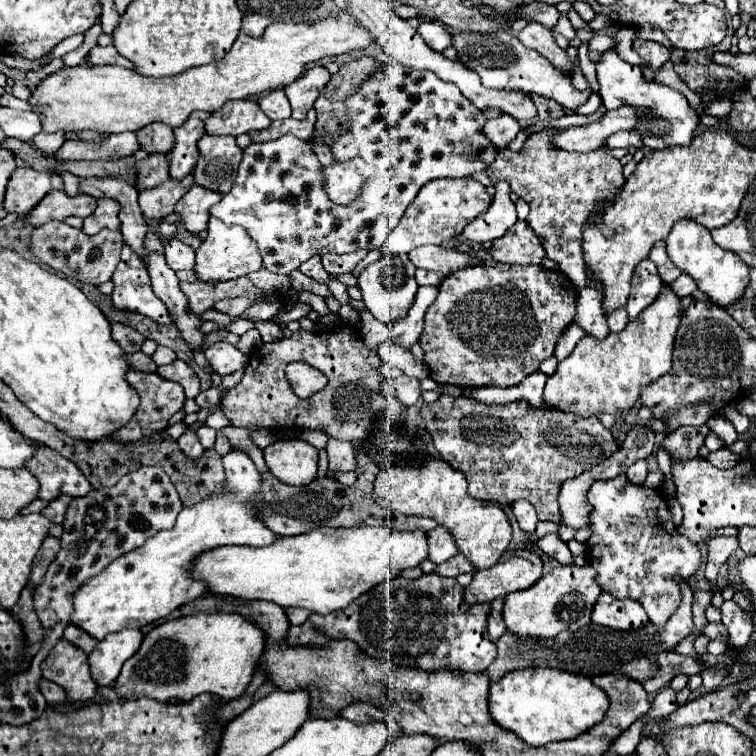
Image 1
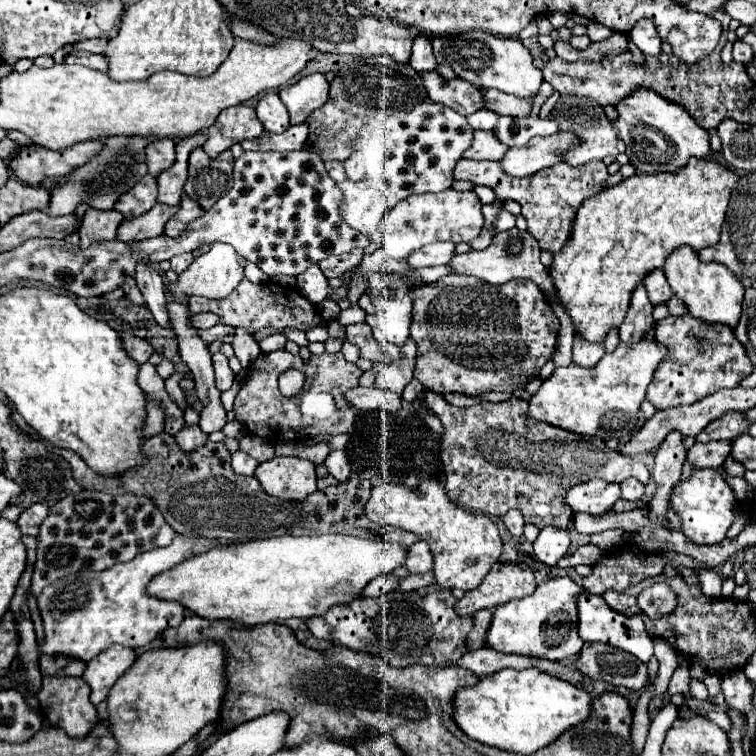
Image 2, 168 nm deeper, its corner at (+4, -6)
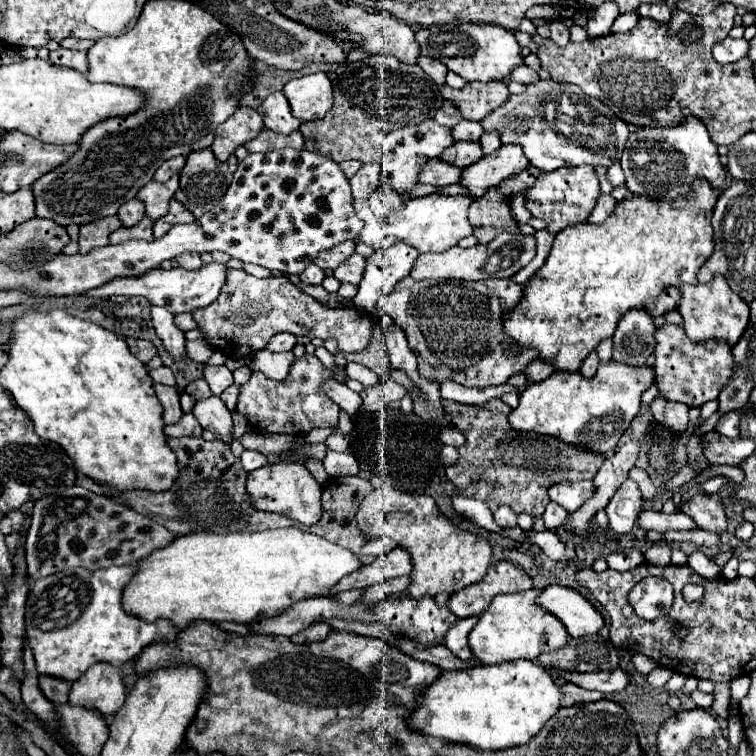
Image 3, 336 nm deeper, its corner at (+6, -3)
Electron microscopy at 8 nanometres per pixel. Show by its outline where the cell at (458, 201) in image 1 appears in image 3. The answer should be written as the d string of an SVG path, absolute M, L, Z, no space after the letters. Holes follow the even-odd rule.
M426 195L416 199L406 199L404 209L396 211L384 225L386 233L398 237L400 241L416 247L420 253L428 251L448 251L450 247L458 245L462 237L472 235L472 225L468 221L468 207L472 199L466 195Z

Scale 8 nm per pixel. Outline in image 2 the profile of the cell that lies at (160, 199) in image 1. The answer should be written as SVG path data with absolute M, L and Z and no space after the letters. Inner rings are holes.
M154 204L148 212L142 216L132 218L130 222L122 222L118 228L118 240L130 242L130 240L144 240L152 236L160 236L164 232L164 224L178 212L178 206L168 204Z

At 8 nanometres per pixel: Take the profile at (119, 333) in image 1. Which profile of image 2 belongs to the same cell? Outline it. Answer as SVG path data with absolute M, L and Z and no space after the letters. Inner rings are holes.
M122 332L122 346L138 364L148 362L150 354L154 352L154 348L146 340L142 340L142 338L138 338L138 336L130 334L130 332Z

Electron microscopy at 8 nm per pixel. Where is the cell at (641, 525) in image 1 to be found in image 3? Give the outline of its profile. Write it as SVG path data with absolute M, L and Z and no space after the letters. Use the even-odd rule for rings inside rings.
M560 481L556 485L550 485L548 495L552 501L574 513L584 501L594 495L594 489L590 487L590 481Z

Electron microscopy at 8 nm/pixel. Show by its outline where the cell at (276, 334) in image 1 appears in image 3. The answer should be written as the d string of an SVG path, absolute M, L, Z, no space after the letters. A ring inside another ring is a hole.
M278 333L270 339L268 343L268 351L292 351L296 345L296 335L290 335L290 333Z

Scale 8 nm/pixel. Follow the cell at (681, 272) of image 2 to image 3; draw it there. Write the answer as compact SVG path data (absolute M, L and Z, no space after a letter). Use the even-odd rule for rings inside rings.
M716 275L706 285L680 285L680 291L682 291L682 303L678 305L678 311L684 317L686 335L696 343L720 339L730 347L734 347L736 341L742 337L744 329L748 327L750 307L728 287L724 277Z

